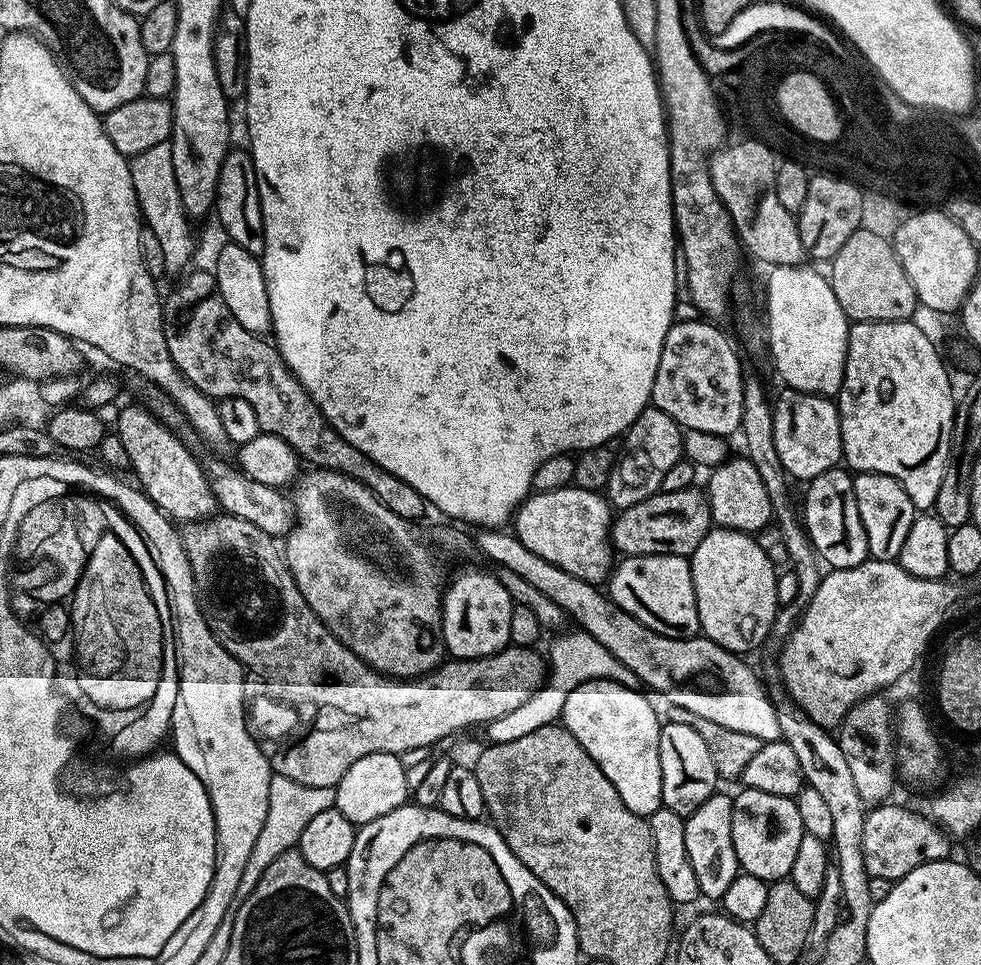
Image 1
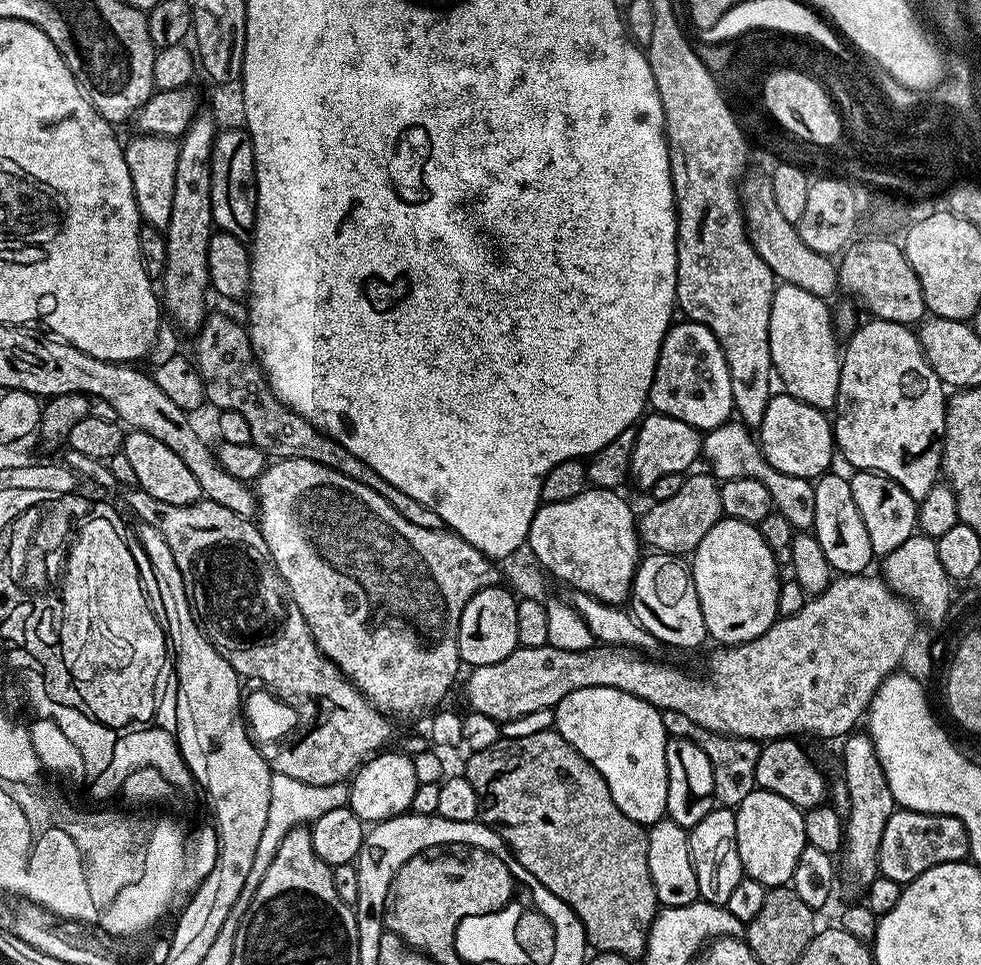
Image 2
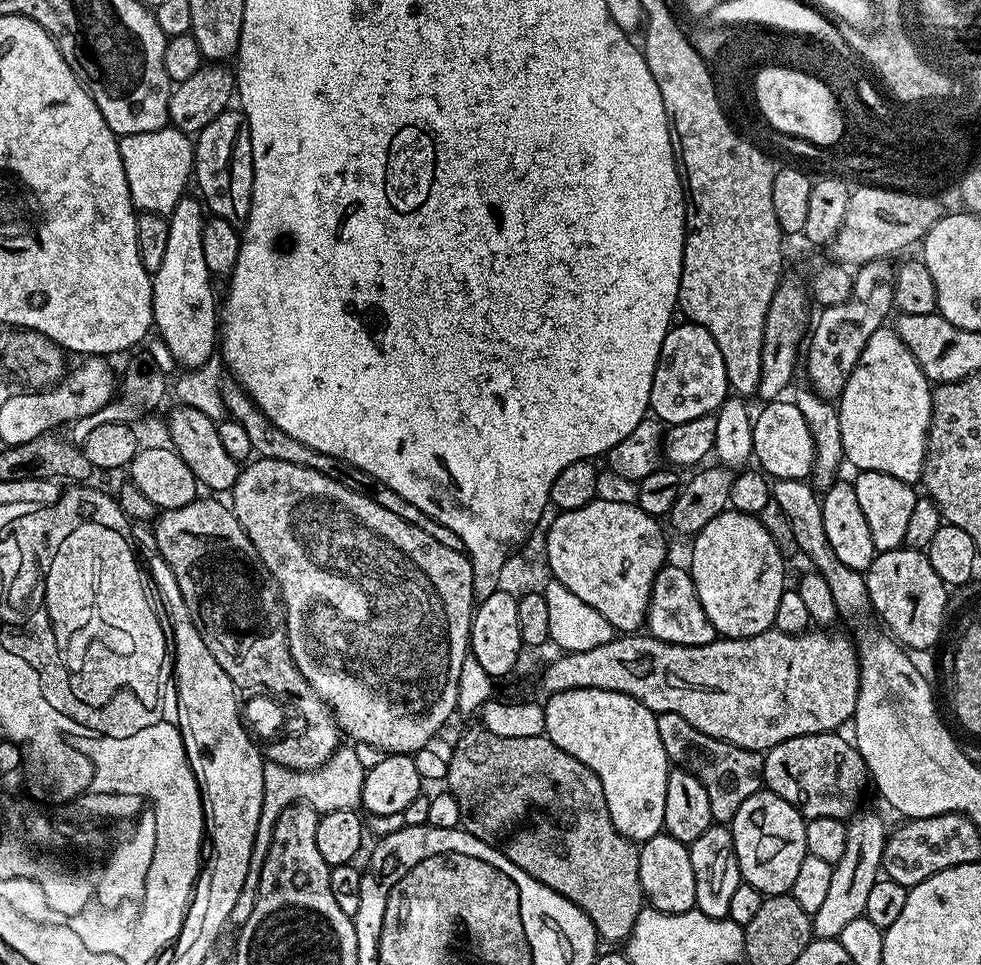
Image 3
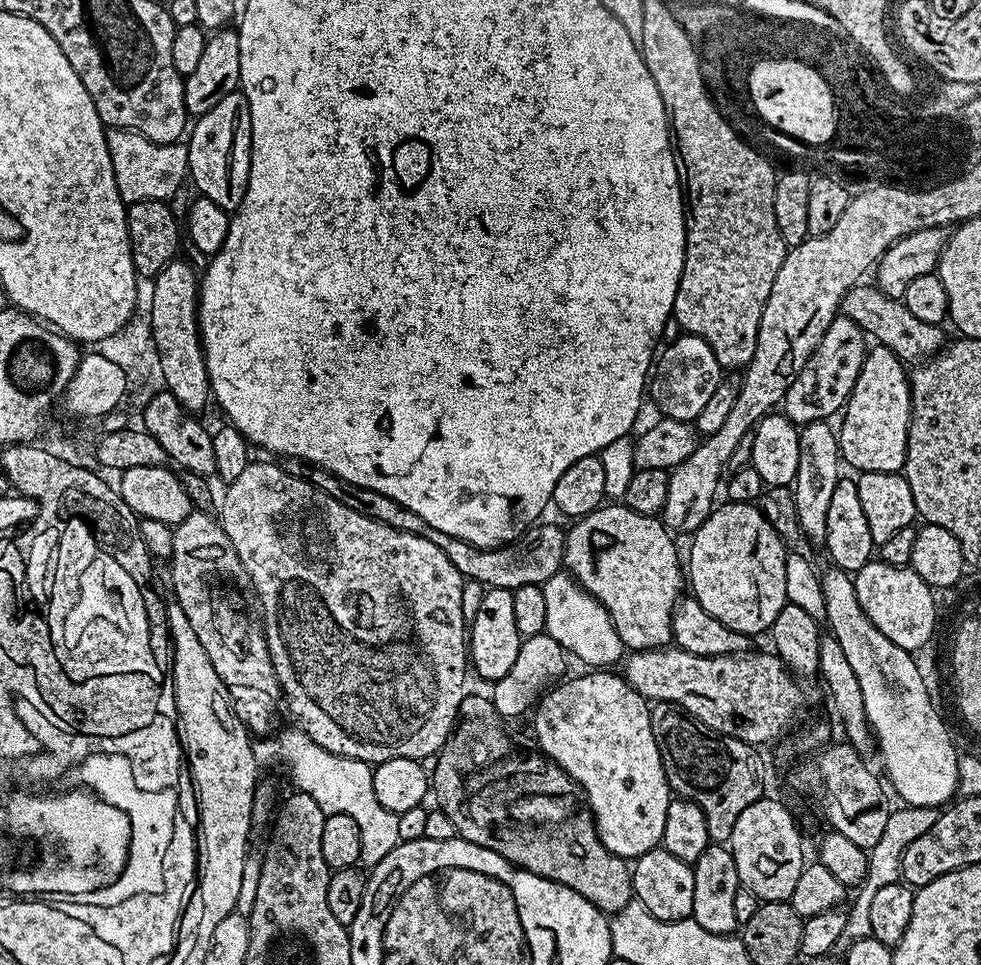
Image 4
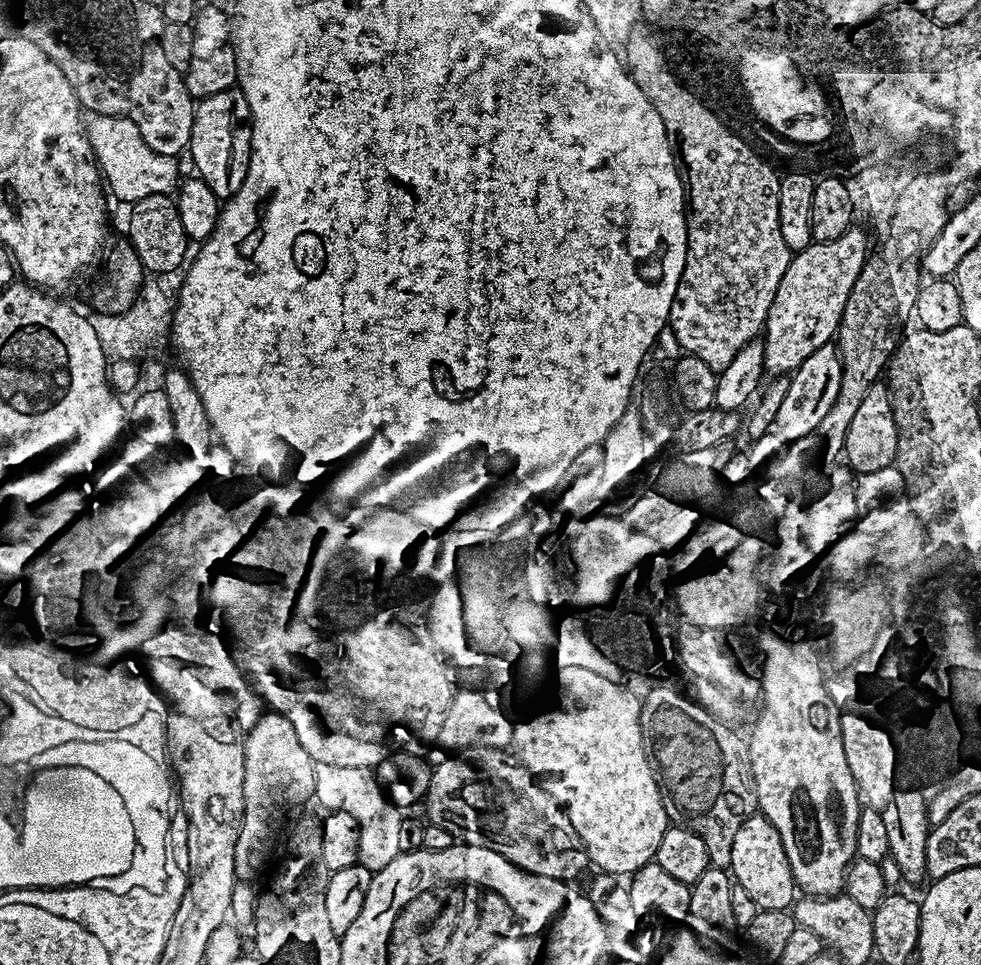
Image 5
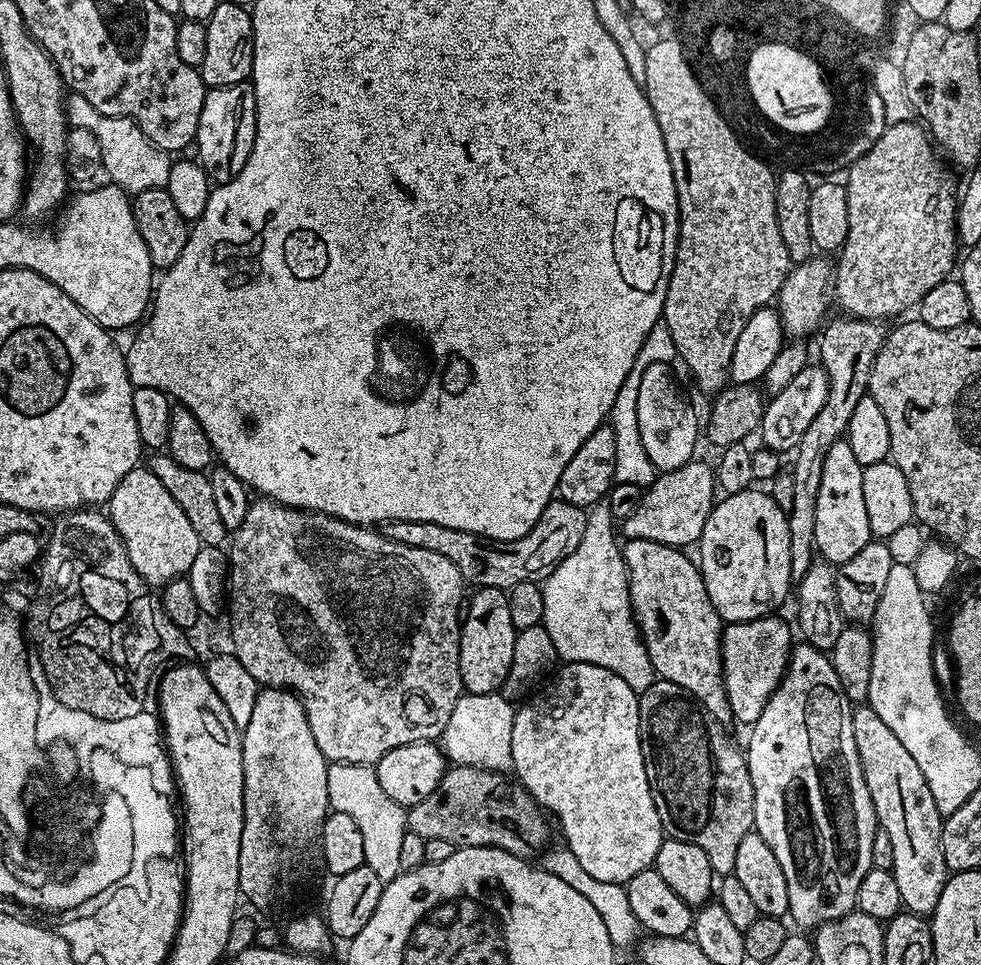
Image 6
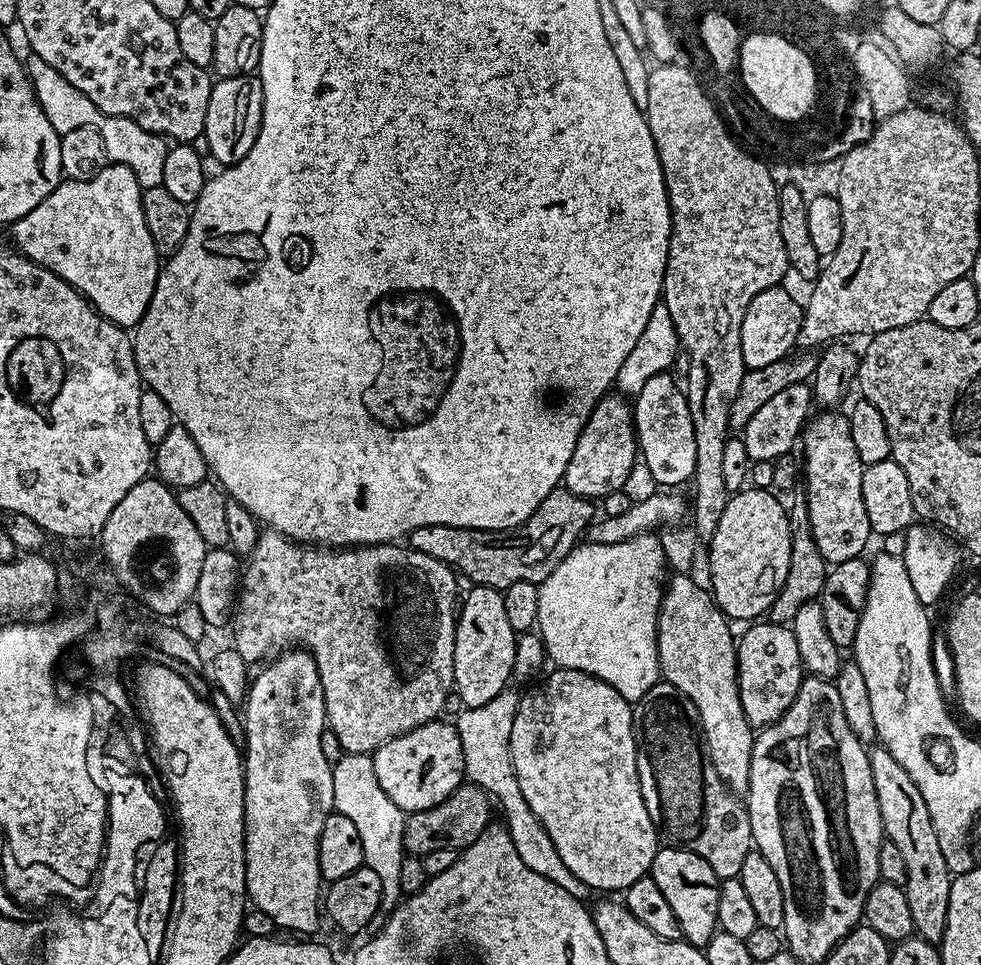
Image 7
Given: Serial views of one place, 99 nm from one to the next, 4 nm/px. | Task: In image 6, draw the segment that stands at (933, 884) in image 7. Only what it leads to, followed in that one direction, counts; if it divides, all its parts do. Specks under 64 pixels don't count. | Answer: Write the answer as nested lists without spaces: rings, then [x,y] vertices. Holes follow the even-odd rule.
[[[864,704],[853,709],[851,726],[854,731],[854,742],[857,747],[859,764],[862,766],[863,776],[866,778],[867,789],[870,791],[871,801],[874,802],[874,808],[876,812],[876,819],[881,831],[884,831],[890,836],[891,844],[891,856],[892,856],[892,866],[890,871],[895,876],[895,882],[902,897],[902,906],[912,914],[916,914],[921,917],[929,917],[933,910],[938,906],[938,899],[942,896],[942,890],[945,889],[945,882],[947,882],[950,875],[947,864],[945,863],[945,854],[941,846],[941,832],[942,823],[944,817],[938,810],[937,803],[934,802],[934,796],[930,792],[930,788],[926,785],[926,780],[922,775],[922,770],[918,767],[918,762],[915,762],[914,758],[911,757],[906,751],[906,746],[902,745],[902,742],[898,741],[898,738],[894,736],[894,732],[886,726],[886,722],[883,722],[878,714],[875,714],[872,708]]]

